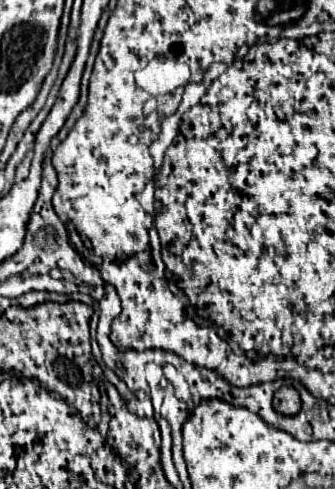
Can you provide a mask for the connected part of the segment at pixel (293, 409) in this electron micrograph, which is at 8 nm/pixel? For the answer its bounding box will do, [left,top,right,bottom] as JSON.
[274,386,300,416]

